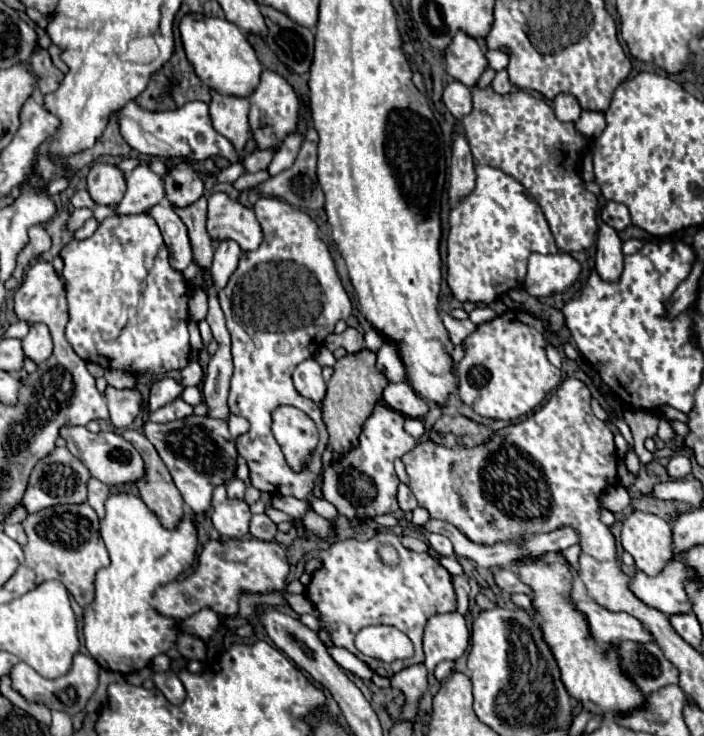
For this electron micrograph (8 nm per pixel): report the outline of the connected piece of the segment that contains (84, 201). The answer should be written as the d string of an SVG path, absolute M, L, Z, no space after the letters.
M78 189L78 191L72 195L70 203L72 203L74 207L88 207L88 209L94 209L94 205L96 205L96 203L92 201L92 197L88 195L86 189Z

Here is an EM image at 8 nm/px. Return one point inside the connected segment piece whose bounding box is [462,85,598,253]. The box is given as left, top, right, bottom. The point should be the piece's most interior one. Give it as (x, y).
(519, 133)

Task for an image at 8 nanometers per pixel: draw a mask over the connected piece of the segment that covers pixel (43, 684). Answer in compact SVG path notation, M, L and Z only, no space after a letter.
M76 653L74 655L74 665L72 669L60 677L60 679L44 679L42 675L38 675L30 665L26 663L18 663L14 669L12 669L12 685L18 693L22 693L28 701L36 701L36 703L44 703L48 709L58 709L58 711L64 711L68 715L76 715L80 713L90 695L96 691L98 687L98 663L96 659L92 659L90 655L82 655L82 653Z

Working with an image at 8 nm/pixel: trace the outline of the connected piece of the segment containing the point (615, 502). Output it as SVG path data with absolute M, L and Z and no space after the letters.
M616 483L612 487L606 487L606 491L602 493L600 501L602 501L602 507L612 511L612 513L620 513L626 507L630 507L630 503L632 503L628 491L620 483Z

